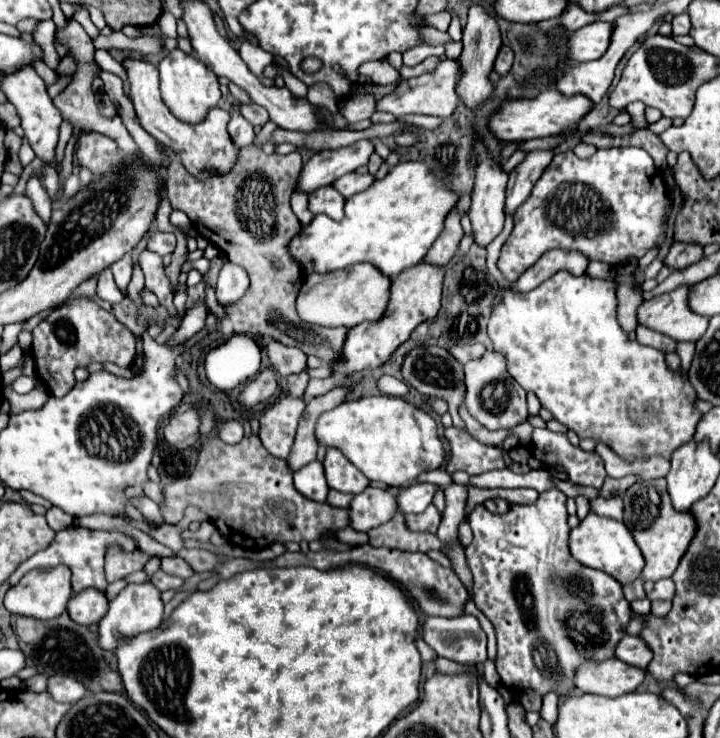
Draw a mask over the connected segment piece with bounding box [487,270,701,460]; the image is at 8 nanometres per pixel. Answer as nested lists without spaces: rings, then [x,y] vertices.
[[[565,270],[557,272],[555,276],[551,276],[549,280],[545,280],[543,284],[539,284],[539,288],[519,294],[519,292],[511,292],[509,284],[505,284],[505,296],[501,300],[501,304],[491,312],[489,318],[489,326],[487,326],[487,334],[493,340],[493,346],[497,352],[503,352],[507,358],[507,370],[509,374],[525,388],[525,390],[533,390],[539,398],[539,402],[551,410],[553,418],[557,418],[559,422],[563,422],[567,428],[575,430],[579,438],[595,438],[597,442],[607,444],[611,450],[615,450],[621,458],[625,460],[633,460],[633,458],[647,458],[651,454],[661,454],[665,458],[671,456],[671,452],[675,448],[679,448],[681,444],[689,442],[693,438],[695,426],[701,418],[701,414],[695,410],[693,400],[695,400],[695,390],[687,376],[683,376],[681,372],[671,372],[665,364],[665,356],[663,352],[649,348],[649,346],[641,346],[639,342],[629,342],[627,334],[621,330],[621,326],[617,324],[617,300],[615,300],[615,282],[613,278],[601,280],[601,278],[591,278],[591,276],[573,276]]]

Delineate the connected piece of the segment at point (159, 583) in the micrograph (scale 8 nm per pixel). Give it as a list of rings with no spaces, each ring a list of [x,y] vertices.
[[[157,570],[157,572],[153,574],[151,582],[153,582],[161,592],[165,592],[165,590],[179,590],[179,588],[183,588],[183,578],[169,576],[169,574],[161,572],[161,570]]]

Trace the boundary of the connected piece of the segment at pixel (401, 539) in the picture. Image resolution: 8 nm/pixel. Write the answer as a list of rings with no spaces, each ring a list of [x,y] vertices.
[[[395,514],[389,522],[369,530],[367,534],[371,546],[387,546],[409,552],[429,552],[441,548],[441,540],[433,538],[431,534],[409,532],[403,524],[403,514]]]

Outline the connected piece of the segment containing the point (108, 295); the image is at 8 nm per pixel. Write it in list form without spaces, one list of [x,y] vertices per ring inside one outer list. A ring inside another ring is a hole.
[[[107,268],[107,270],[103,270],[103,272],[99,274],[97,296],[99,296],[101,300],[111,302],[111,304],[119,304],[121,300],[125,300],[123,292],[121,292],[121,290],[117,290],[117,284],[115,284],[113,274],[111,274],[111,270],[109,270],[109,268]]]

